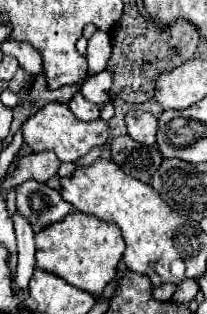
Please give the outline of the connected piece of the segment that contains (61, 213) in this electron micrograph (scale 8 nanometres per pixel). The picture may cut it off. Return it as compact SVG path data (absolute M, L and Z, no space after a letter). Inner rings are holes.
M24 181L16 187L16 195L16 207L30 221L34 233L40 233L52 223L64 221L64 217L72 213L72 205L68 205L56 189L38 181Z

